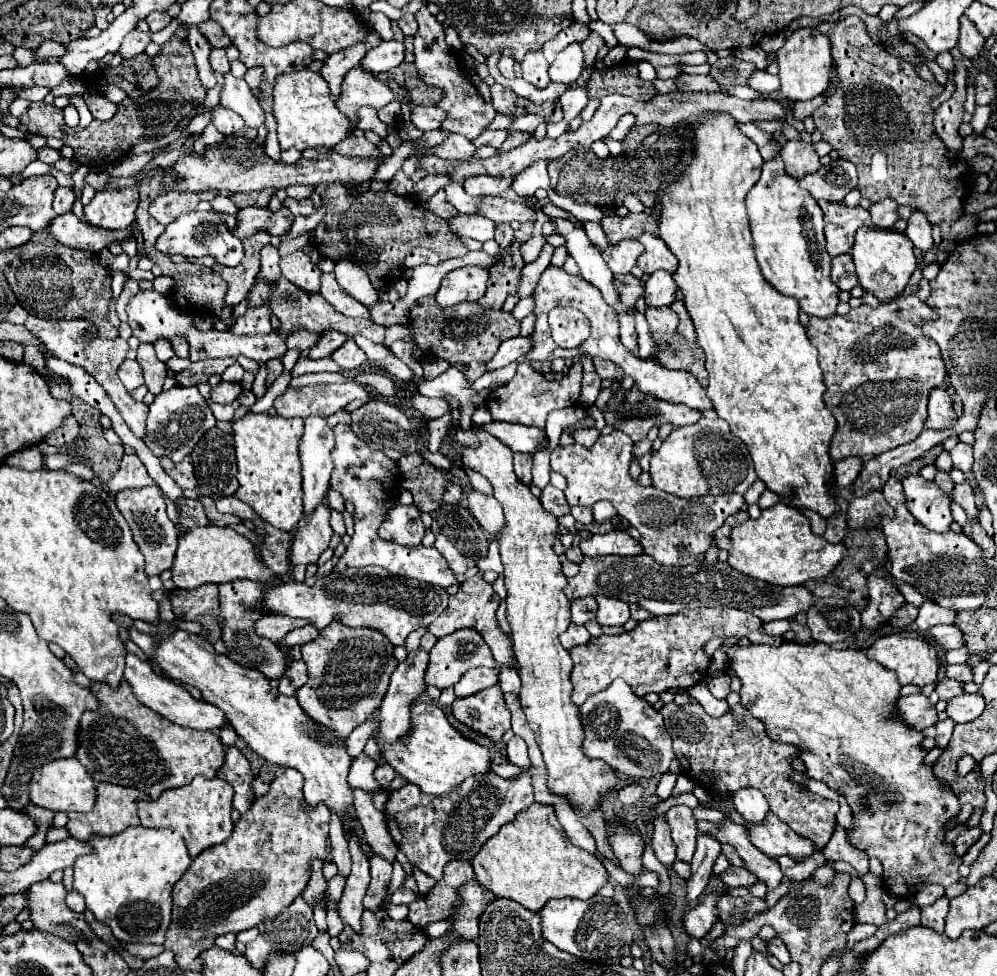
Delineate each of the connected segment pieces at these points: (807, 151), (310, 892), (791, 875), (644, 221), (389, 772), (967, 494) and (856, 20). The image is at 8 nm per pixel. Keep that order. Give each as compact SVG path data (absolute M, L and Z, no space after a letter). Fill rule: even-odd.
M788 141L782 147L782 159L784 159L786 171L796 179L820 169L818 153L810 143L804 143L804 141Z
M320 859L318 861L312 861L312 875L310 875L310 881L308 881L308 885L306 885L304 893L302 893L308 903L312 903L314 899L322 899L326 903L326 895L324 895L326 881L322 877L322 865L324 863Z
M816 853L816 855L812 855L812 857L804 859L804 861L794 861L794 859L784 855L784 857L778 857L776 861L778 861L778 865L780 865L786 879L802 881L802 879L810 877L814 873L814 869L820 867L826 861L826 857L822 853Z
M631 213L626 217L604 216L600 222L610 244L615 245L624 238L640 237L644 231L650 231L658 235L658 223L656 217L648 213ZM650 225L650 227L648 227Z
M382 763L382 765L376 767L374 777L376 777L376 781L378 781L382 787L388 787L388 785L392 783L392 779L396 777L396 771L394 771L388 763Z
M970 483L954 485L952 497L954 497L954 501L956 501L958 505L962 505L962 509L966 511L966 515L968 515L968 519L970 519L970 521L978 519L980 511L978 511L978 507L976 507L976 503L974 503L974 491L972 491Z
M848 15L832 25L822 25L820 29L832 43L832 57L836 63L840 87L834 89L826 97L826 103L812 113L816 127L822 131L822 139L838 151L838 155L846 161L852 161L858 171L858 189L862 197L870 199L870 203L882 199L894 199L898 205L908 205L920 209L928 215L928 221L940 225L942 243L940 251L948 253L948 243L954 241L950 235L950 227L956 219L962 217L962 199L968 195L968 173L966 169L952 169L952 161L948 161L946 145L932 127L934 111L930 109L930 99L944 91L938 83L922 81L910 63L902 63L902 59L894 59L886 53L874 39L870 39L866 25L860 17Z

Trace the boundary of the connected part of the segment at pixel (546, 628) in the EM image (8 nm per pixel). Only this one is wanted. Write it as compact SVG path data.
M476 425L466 431L460 427L450 429L450 437L460 465L484 475L492 483L494 497L504 509L506 523L494 541L500 545L504 563L504 583L508 591L506 617L512 627L514 655L520 663L520 703L544 755L548 767L548 787L552 793L564 795L572 805L588 813L596 803L600 803L600 797L616 785L618 779L608 763L590 759L582 753L584 731L580 711L570 699L572 657L558 641L570 625L570 603L564 595L568 579L562 575L562 563L554 553L554 543L562 537L558 531L558 521L554 515L544 511L540 499L532 495L528 485L518 483L512 465L512 451L506 449L500 439L494 439L488 431L482 431L482 427Z

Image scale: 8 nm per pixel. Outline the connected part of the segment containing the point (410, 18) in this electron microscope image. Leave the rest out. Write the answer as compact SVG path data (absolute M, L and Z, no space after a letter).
M406 13L406 15L402 15L402 17L398 19L398 25L400 25L400 29L402 29L404 35L416 35L416 31L418 31L416 15L414 15L414 13Z

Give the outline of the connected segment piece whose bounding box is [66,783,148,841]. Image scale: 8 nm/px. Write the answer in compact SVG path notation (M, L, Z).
M98 783L96 787L96 803L94 803L94 809L88 811L86 815L78 815L78 813L68 813L68 833L74 837L74 839L80 839L80 841L88 841L90 837L94 835L116 835L116 833L122 833L126 827L130 825L140 825L140 819L138 819L138 805L136 801L144 797L148 799L144 793L140 793L138 789L132 789L132 787L120 787L120 785L112 785L112 783Z

